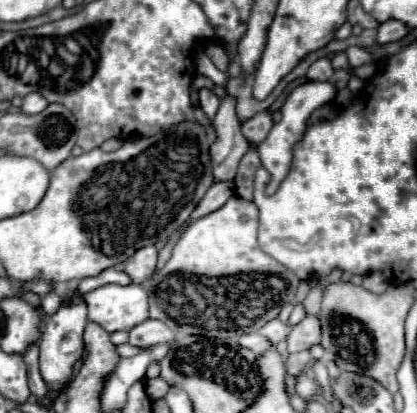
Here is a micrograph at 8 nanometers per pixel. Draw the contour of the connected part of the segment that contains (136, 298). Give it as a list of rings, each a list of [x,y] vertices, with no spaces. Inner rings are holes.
[[[130,283],[130,285],[102,285],[90,293],[82,295],[86,307],[88,307],[88,321],[98,323],[102,329],[108,333],[122,331],[122,329],[132,329],[134,325],[140,325],[142,321],[148,319],[148,293],[142,285]]]

